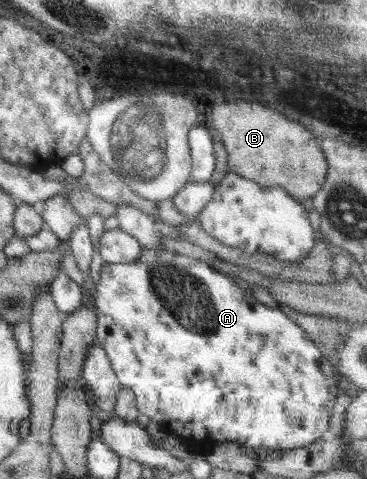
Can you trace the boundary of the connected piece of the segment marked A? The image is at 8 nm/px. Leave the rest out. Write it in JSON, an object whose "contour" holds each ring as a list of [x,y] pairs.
{"contour":[[[144,248],[138,261],[132,263],[104,262],[101,266],[101,277],[92,285],[96,307],[96,341],[104,348],[111,361],[120,386],[135,394],[139,413],[147,416],[149,421],[159,424],[160,428],[165,428],[171,434],[201,434],[217,442],[237,442],[245,451],[261,454],[302,448],[327,437],[332,409],[337,396],[342,393],[339,378],[334,375],[332,366],[322,351],[306,332],[286,315],[285,309],[267,307],[253,295],[246,295],[231,277],[223,275],[211,264],[166,249]]]}

